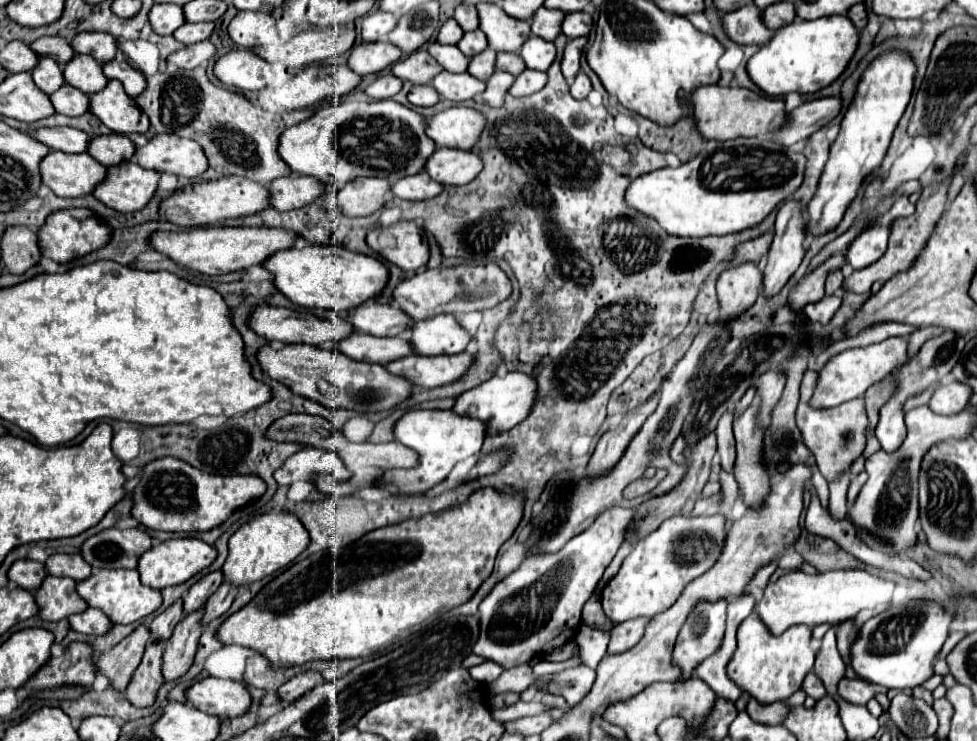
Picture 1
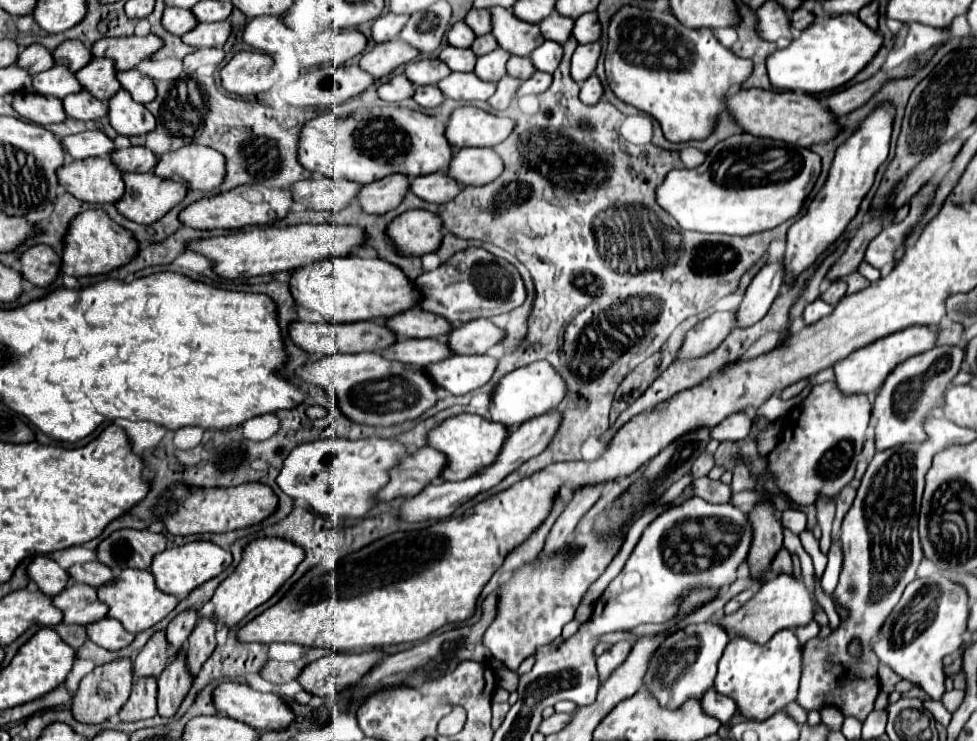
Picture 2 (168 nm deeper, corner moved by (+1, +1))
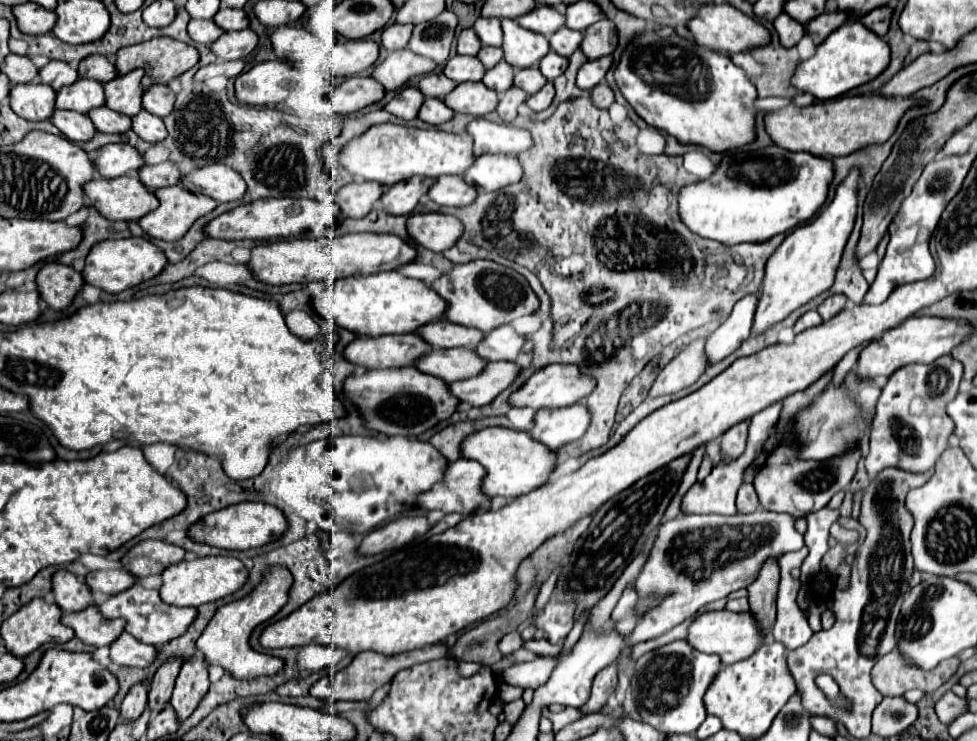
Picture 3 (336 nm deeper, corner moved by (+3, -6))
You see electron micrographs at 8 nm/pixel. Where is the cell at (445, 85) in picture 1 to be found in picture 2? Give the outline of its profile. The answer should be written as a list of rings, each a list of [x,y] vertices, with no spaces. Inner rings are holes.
[[[451,73],[437,87],[455,101],[487,101],[495,91],[495,83],[483,81],[475,73]]]

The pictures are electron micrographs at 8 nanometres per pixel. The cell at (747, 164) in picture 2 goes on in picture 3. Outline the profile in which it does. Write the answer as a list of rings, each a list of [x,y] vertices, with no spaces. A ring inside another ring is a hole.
[[[769,146],[753,152],[733,152],[723,156],[717,172],[703,182],[689,184],[679,194],[679,216],[691,232],[733,246],[741,242],[763,242],[781,232],[793,230],[799,222],[809,220],[827,200],[833,180],[833,162],[807,152],[789,152],[779,146]]]

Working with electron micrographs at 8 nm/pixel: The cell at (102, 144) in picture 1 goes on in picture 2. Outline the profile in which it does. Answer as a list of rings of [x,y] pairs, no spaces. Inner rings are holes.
[[[125,147],[125,149],[115,149],[111,151],[111,161],[113,165],[117,165],[119,171],[127,173],[127,171],[139,171],[139,173],[147,173],[155,167],[157,163],[157,155],[153,157],[153,153],[147,147]]]

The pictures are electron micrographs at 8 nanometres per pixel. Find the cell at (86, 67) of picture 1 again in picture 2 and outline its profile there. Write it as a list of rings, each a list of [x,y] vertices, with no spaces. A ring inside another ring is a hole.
[[[93,57],[91,63],[81,67],[81,71],[77,71],[75,75],[81,87],[101,101],[107,101],[111,95],[115,95],[121,89],[115,77],[115,65],[111,59]]]

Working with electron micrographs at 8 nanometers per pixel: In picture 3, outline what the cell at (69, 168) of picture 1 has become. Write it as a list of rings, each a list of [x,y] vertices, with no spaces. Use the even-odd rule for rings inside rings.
[[[121,176],[115,180],[95,178],[85,188],[85,196],[107,220],[137,222],[159,206],[155,192],[151,192],[139,176]]]

